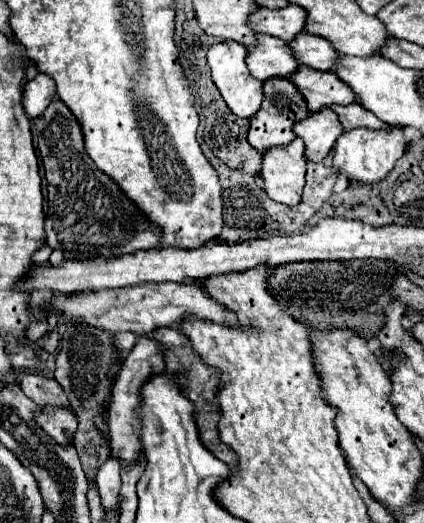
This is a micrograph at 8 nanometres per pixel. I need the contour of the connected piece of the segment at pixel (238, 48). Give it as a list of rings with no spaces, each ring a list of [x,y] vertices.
[[[238,41],[214,43],[208,51],[208,65],[212,69],[212,81],[216,83],[230,111],[238,117],[252,117],[260,109],[260,103],[262,103],[262,83],[250,75],[246,57],[248,57],[248,49]]]

